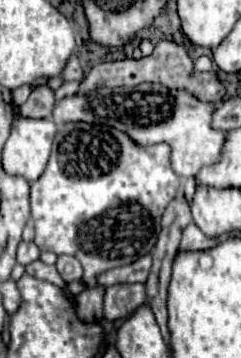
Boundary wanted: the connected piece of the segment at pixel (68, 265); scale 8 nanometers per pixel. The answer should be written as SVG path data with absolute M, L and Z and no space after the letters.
M58 256L56 268L66 282L82 278L82 264L74 256Z

